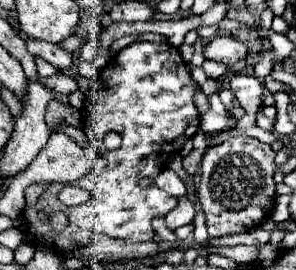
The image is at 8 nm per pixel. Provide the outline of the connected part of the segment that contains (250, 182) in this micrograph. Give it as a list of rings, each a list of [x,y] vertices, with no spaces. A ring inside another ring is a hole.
[[[232,137],[220,145],[208,147],[202,157],[202,175],[198,183],[198,201],[206,213],[210,237],[224,237],[262,227],[276,205],[274,151],[270,145],[252,137]]]

